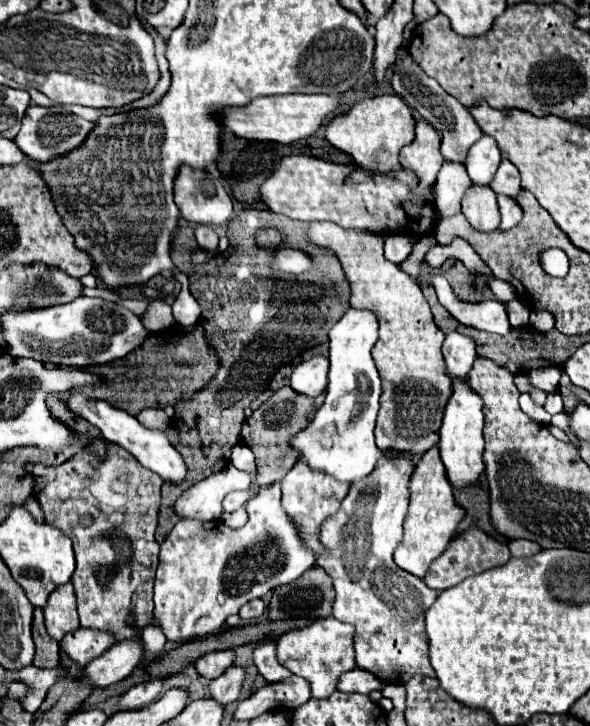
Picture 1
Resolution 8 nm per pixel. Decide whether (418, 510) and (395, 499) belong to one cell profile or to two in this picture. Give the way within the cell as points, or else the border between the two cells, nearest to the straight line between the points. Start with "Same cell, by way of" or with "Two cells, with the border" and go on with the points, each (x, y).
Two cells, with the border (415, 466), (410, 483), (408, 484), (409, 506), (403, 523), (403, 538), (395, 549), (393, 559), (402, 570), (424, 579)

